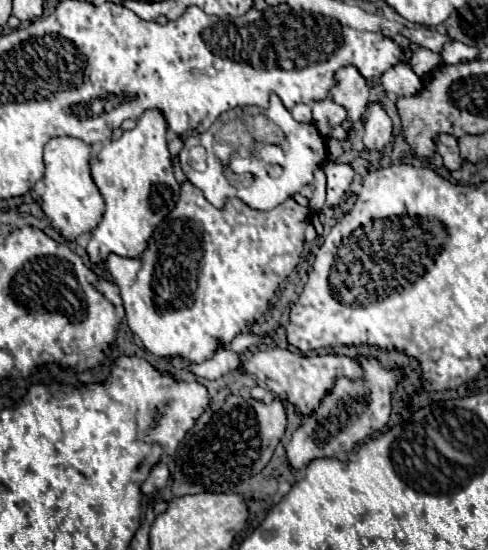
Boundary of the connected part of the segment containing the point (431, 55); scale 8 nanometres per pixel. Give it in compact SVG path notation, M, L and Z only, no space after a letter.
M411 44L411 68L415 68L415 74L421 76L421 78L427 78L433 70L435 70L435 64L441 64L441 56L435 54L435 52L427 52L423 48L419 48L417 44Z

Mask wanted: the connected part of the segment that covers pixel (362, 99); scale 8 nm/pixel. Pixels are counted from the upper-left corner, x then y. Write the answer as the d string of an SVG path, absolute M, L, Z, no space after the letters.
M355 66L339 68L335 72L335 86L331 88L331 98L347 108L351 122L359 122L365 116L369 102L367 80L359 74Z

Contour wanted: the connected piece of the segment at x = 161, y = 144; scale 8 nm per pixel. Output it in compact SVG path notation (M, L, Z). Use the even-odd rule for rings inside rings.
M147 110L133 130L123 132L119 140L109 142L91 160L91 174L105 198L105 212L91 234L87 254L95 264L103 264L107 254L127 258L139 256L155 226L171 212L179 198L179 182L173 176L171 152L167 146L167 122L161 110Z

